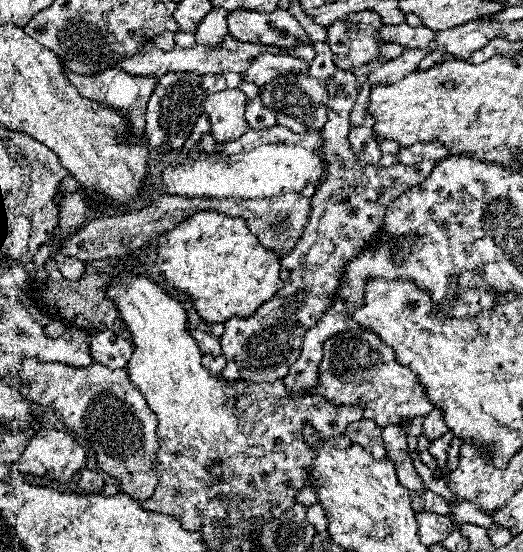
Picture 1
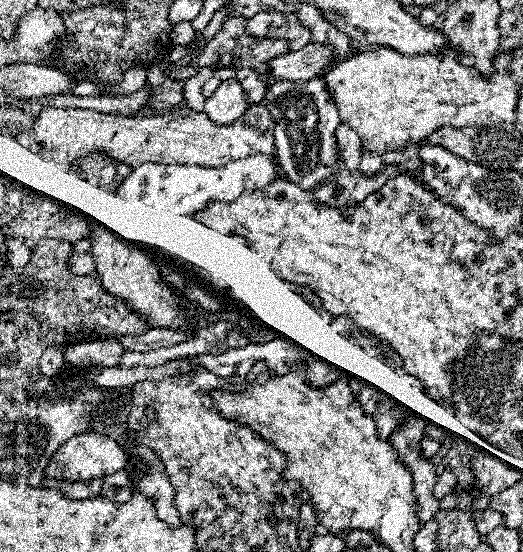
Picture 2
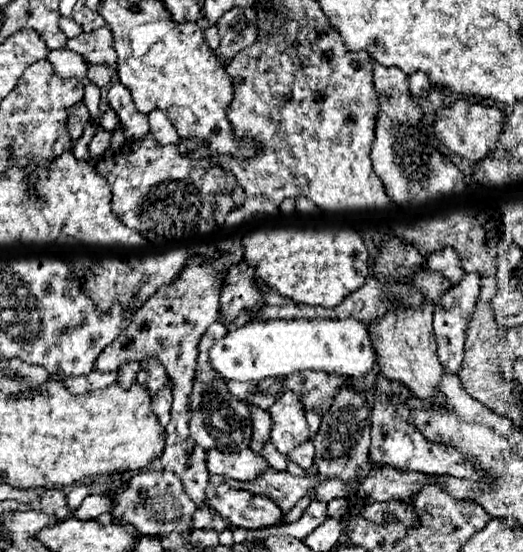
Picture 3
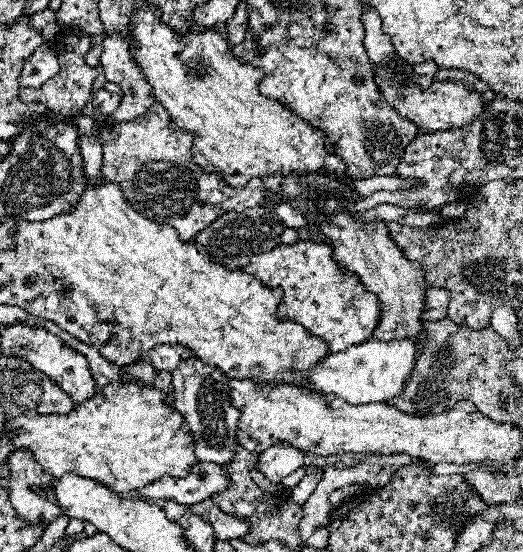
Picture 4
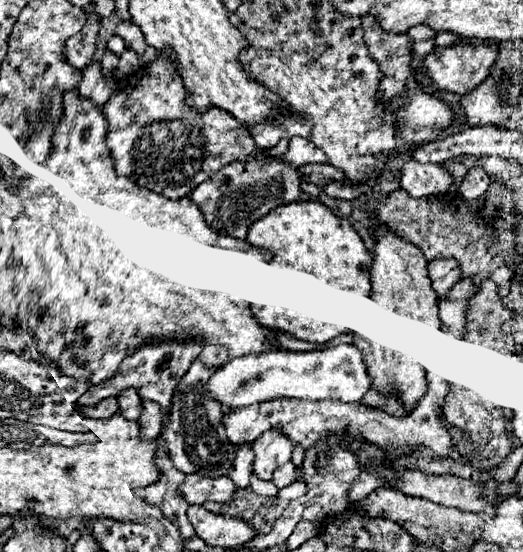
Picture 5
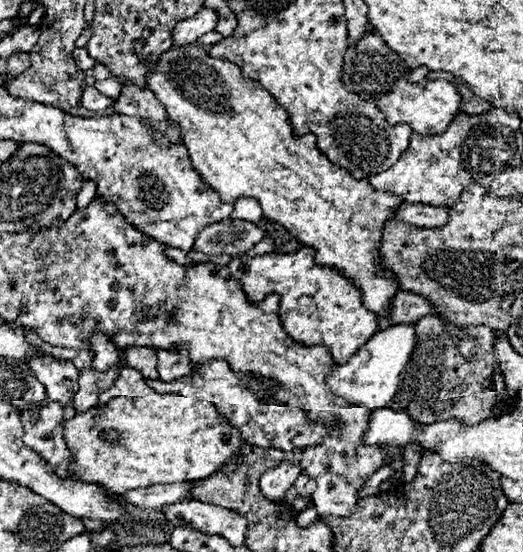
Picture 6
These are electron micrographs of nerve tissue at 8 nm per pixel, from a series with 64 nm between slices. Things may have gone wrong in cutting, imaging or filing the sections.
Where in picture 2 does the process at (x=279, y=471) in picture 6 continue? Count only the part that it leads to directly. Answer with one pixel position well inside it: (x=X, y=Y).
(x=224, y=106)

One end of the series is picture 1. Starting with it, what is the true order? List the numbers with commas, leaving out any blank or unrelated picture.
1, 3, 5, 2, 4, 6

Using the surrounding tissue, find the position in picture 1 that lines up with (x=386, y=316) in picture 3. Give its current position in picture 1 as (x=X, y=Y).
(x=133, y=210)

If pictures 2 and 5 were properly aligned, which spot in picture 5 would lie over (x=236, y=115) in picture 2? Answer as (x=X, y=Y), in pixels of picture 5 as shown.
(x=258, y=446)

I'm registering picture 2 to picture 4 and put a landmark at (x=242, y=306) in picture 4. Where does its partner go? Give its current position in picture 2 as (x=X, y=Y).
(x=277, y=249)

